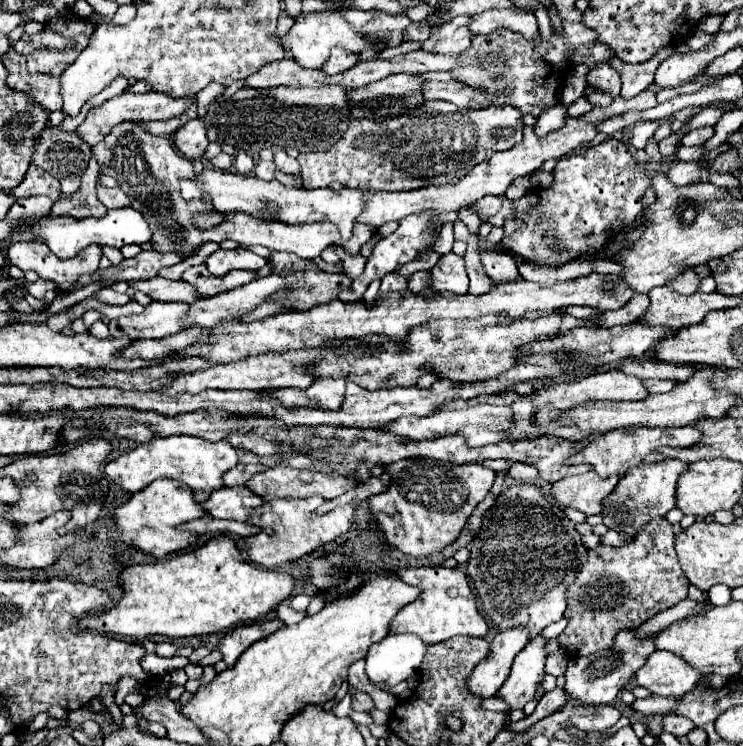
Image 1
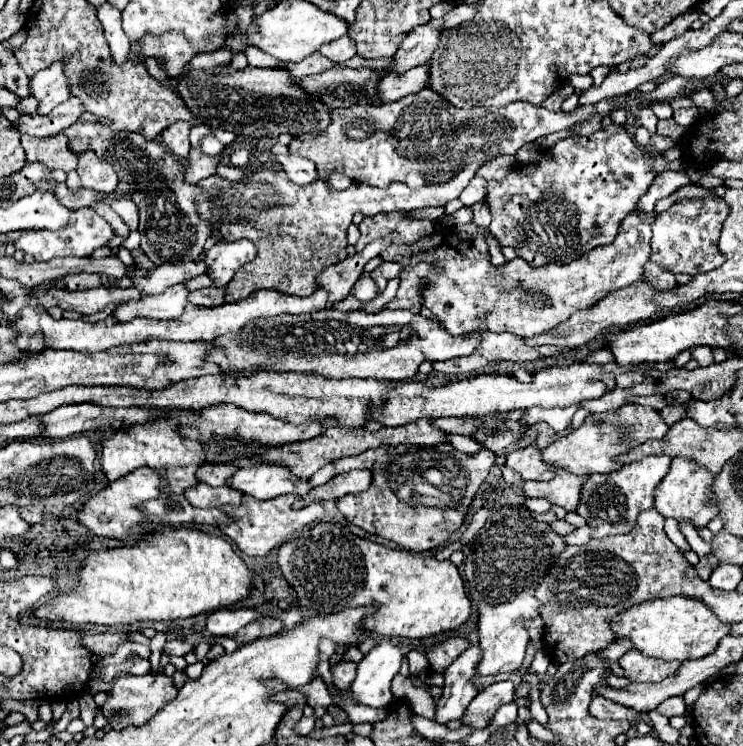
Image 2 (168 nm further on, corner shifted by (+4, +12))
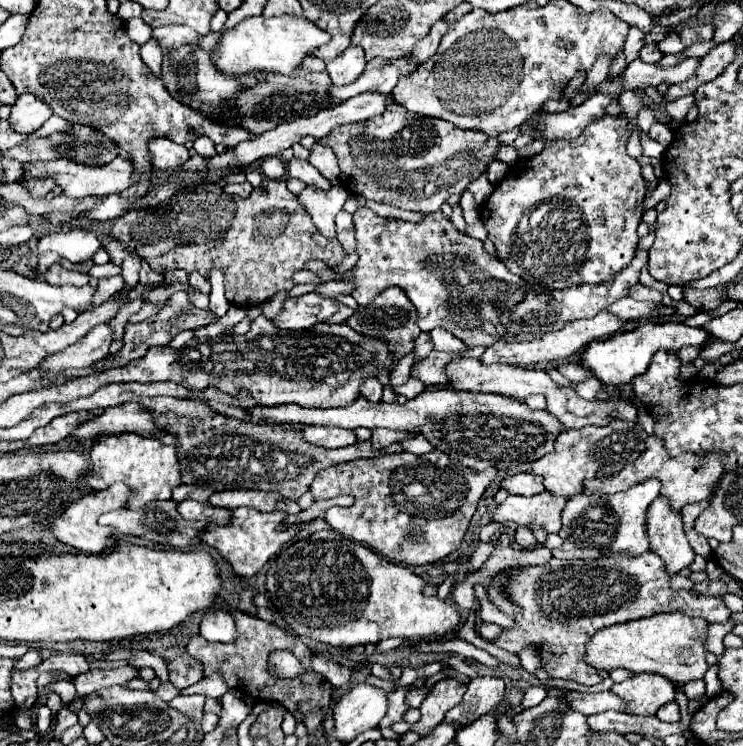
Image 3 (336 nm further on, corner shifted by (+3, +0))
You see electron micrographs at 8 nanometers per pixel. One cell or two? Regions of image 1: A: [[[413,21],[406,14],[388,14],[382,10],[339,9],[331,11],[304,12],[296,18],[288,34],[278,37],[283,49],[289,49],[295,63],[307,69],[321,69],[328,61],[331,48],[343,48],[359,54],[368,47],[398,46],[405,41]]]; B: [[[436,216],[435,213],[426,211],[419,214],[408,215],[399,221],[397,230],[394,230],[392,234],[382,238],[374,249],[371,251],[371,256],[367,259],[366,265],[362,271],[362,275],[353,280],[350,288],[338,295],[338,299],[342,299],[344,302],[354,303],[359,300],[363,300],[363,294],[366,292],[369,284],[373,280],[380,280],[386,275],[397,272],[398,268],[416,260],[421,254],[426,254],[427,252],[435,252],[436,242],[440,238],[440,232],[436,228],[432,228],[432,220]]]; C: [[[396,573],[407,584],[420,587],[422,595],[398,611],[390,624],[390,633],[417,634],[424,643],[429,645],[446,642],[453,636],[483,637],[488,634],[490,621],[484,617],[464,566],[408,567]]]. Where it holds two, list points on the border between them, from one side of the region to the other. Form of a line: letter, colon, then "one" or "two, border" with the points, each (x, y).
A: one
B: one
C: one

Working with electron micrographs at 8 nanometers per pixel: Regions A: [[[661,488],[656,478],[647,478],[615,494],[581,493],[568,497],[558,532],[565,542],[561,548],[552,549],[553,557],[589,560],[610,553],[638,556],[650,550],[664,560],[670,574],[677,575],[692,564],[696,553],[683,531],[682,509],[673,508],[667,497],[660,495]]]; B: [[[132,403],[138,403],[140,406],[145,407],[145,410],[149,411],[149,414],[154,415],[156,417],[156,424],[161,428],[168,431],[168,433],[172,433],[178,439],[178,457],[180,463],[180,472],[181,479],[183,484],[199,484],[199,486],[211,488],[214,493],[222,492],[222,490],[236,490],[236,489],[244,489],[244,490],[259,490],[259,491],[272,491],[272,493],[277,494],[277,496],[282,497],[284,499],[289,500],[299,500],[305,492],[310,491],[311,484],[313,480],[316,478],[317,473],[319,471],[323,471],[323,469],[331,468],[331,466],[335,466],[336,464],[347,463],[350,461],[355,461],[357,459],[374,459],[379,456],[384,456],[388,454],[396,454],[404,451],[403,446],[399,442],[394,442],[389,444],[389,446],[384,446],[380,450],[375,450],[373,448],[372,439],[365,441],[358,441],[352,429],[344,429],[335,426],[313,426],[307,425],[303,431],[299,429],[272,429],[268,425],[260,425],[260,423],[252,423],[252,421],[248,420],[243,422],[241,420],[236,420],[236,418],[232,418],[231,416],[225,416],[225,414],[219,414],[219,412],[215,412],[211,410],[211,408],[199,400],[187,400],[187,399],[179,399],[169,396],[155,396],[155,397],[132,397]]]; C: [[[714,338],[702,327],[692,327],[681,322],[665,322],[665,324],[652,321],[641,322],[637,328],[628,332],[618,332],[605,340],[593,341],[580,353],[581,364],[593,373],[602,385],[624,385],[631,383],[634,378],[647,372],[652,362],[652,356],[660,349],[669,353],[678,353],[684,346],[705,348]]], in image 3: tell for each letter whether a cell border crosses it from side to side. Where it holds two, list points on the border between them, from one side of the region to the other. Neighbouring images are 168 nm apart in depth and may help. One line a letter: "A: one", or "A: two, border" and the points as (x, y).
A: two, border (660, 495), (646, 510), (645, 523), (648, 547), (650, 549)
B: two, border (302, 431), (301, 434), (305, 440), (323, 447), (342, 447), (358, 441)
C: one

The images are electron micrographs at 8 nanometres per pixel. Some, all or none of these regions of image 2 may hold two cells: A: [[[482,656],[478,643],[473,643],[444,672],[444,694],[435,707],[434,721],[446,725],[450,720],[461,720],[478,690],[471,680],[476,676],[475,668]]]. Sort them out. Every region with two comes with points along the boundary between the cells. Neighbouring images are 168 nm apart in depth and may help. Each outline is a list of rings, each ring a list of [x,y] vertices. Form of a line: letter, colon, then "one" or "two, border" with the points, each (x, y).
A: one

